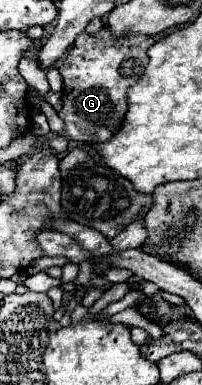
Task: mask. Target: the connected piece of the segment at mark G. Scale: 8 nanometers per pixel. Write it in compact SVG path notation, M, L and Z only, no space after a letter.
M109 28L89 36L81 32L69 54L65 56L59 72L63 76L63 108L59 118L65 122L65 134L71 140L97 144L115 136L127 114L127 92L131 84L143 74L149 56L147 50L155 40L151 36L127 36L113 38Z

